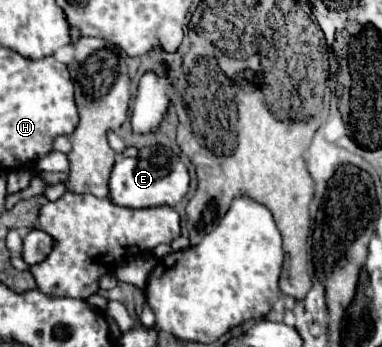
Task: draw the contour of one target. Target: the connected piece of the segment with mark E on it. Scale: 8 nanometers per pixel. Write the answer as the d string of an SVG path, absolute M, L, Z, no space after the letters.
M144 147L138 157L118 159L110 173L110 201L120 207L146 209L146 207L174 207L188 193L190 175L186 165L166 147Z

